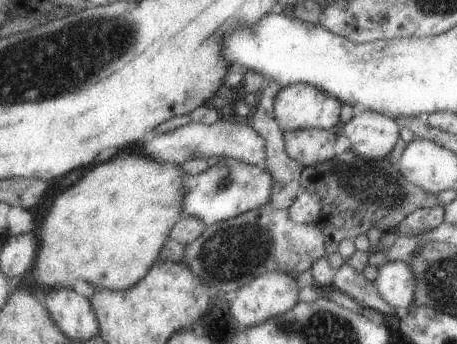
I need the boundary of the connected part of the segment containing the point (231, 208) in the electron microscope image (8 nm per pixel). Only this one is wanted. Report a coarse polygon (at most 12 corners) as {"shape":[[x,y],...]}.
{"shape":[[220,157],[184,173],[184,215],[209,227],[269,204],[274,176]]}

